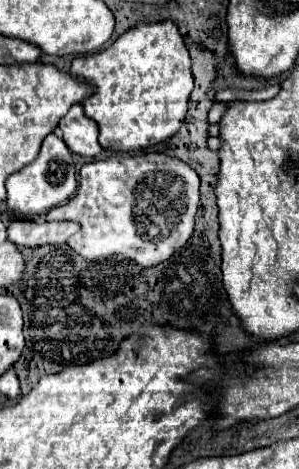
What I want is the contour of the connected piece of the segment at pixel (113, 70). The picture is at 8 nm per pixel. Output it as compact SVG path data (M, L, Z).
M171 21L163 23L141 23L129 31L125 31L115 43L107 49L97 51L89 57L77 57L71 63L71 73L77 77L87 79L93 83L95 93L83 101L83 105L73 105L69 113L59 121L59 129L63 135L65 145L83 157L97 157L103 149L127 153L127 151L141 151L155 147L169 137L173 137L187 115L189 109L189 95L193 91L193 73L191 73L191 57L189 51Z

